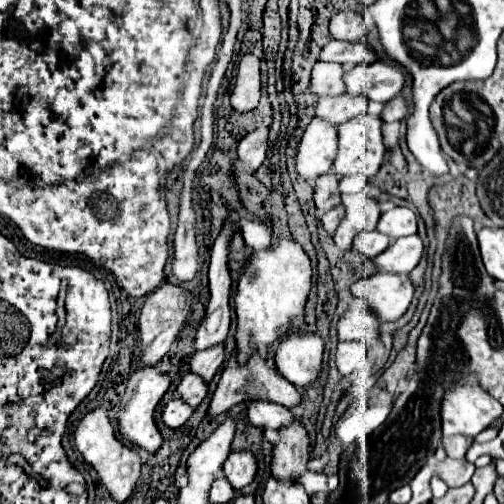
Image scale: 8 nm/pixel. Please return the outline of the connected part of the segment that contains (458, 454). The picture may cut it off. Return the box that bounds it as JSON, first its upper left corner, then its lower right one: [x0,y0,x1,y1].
[443,436,473,460]

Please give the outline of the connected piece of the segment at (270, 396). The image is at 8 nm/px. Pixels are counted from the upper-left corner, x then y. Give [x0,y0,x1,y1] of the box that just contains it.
[209,348,301,416]

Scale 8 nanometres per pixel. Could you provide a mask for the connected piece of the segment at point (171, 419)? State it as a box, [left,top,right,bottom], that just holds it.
[161,398,193,428]

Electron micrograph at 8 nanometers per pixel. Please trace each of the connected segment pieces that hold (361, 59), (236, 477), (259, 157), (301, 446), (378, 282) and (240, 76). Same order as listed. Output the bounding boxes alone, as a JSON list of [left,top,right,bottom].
[[319,40,377,68],[223,452,257,490],[237,128,269,170],[271,414,309,478],[351,272,413,322],[231,54,261,112]]

